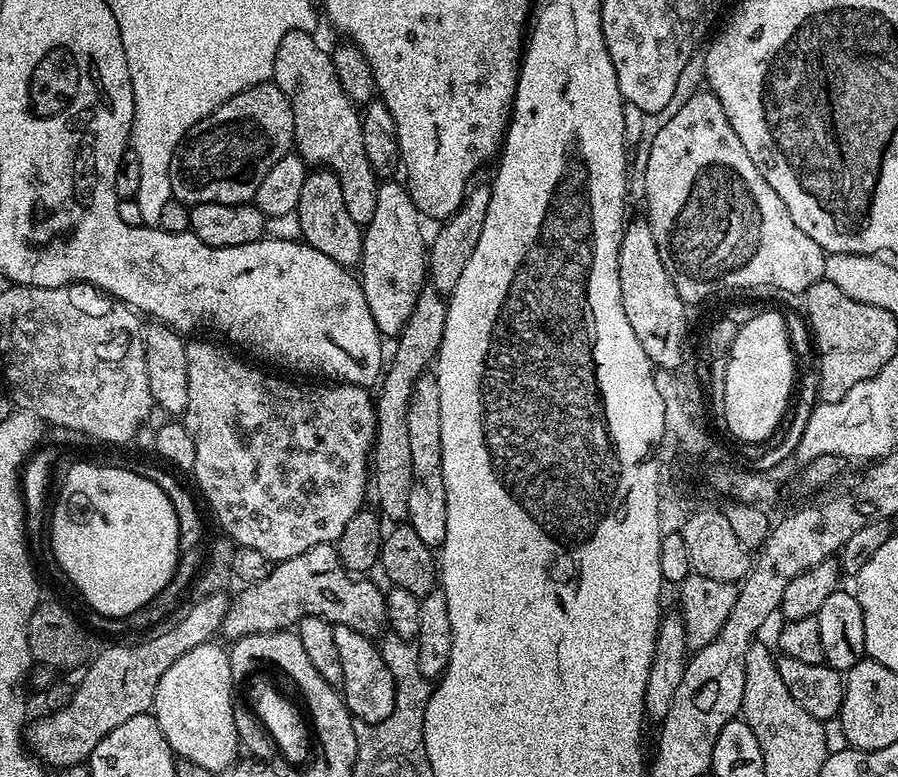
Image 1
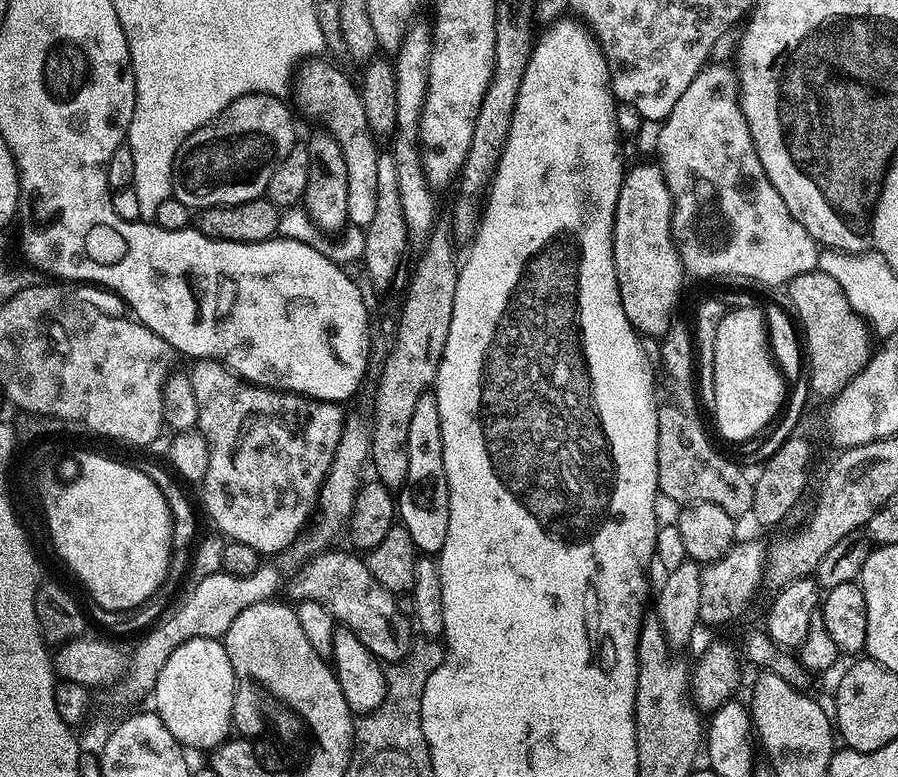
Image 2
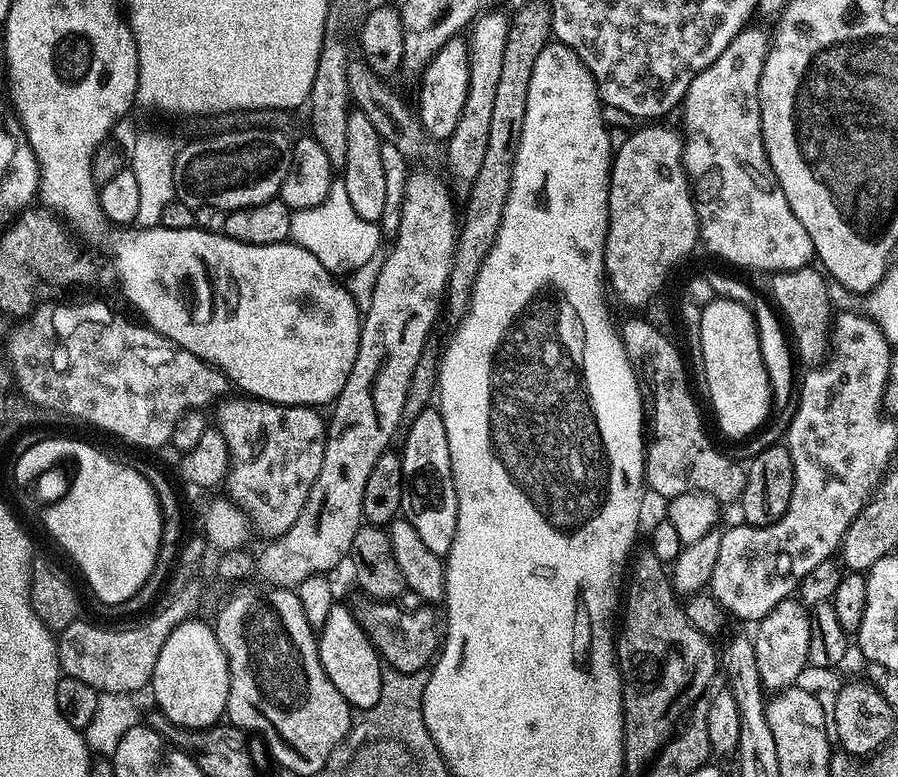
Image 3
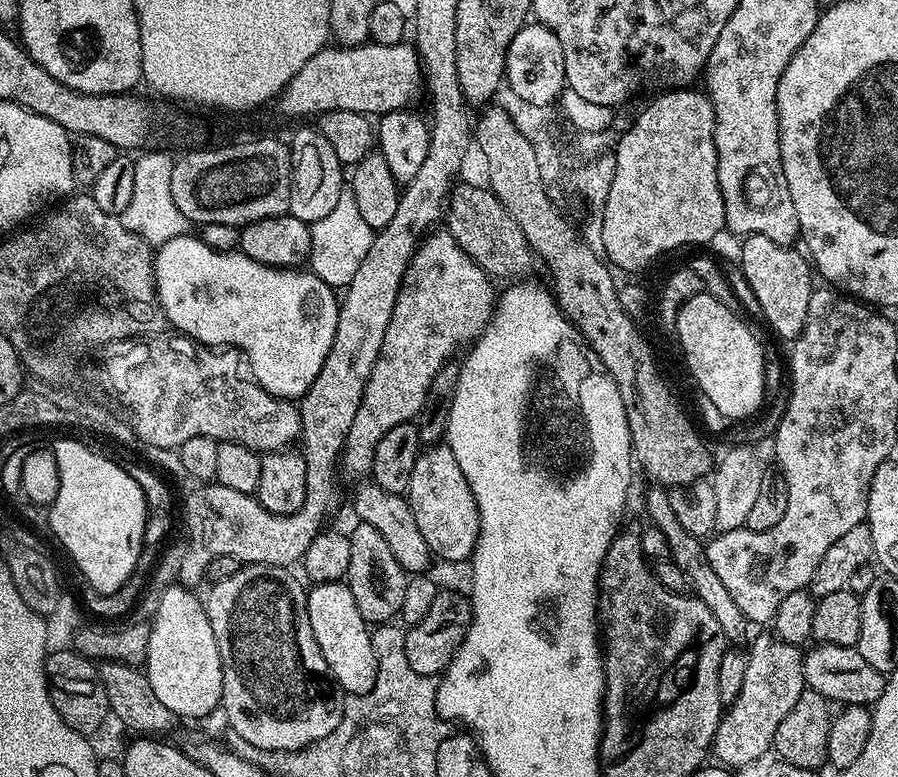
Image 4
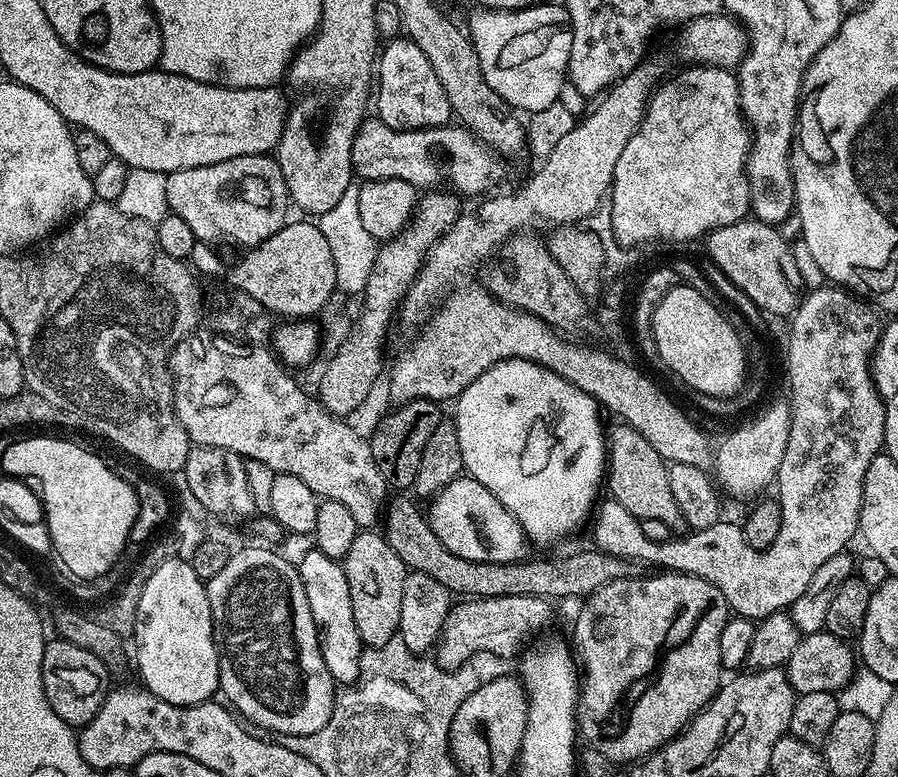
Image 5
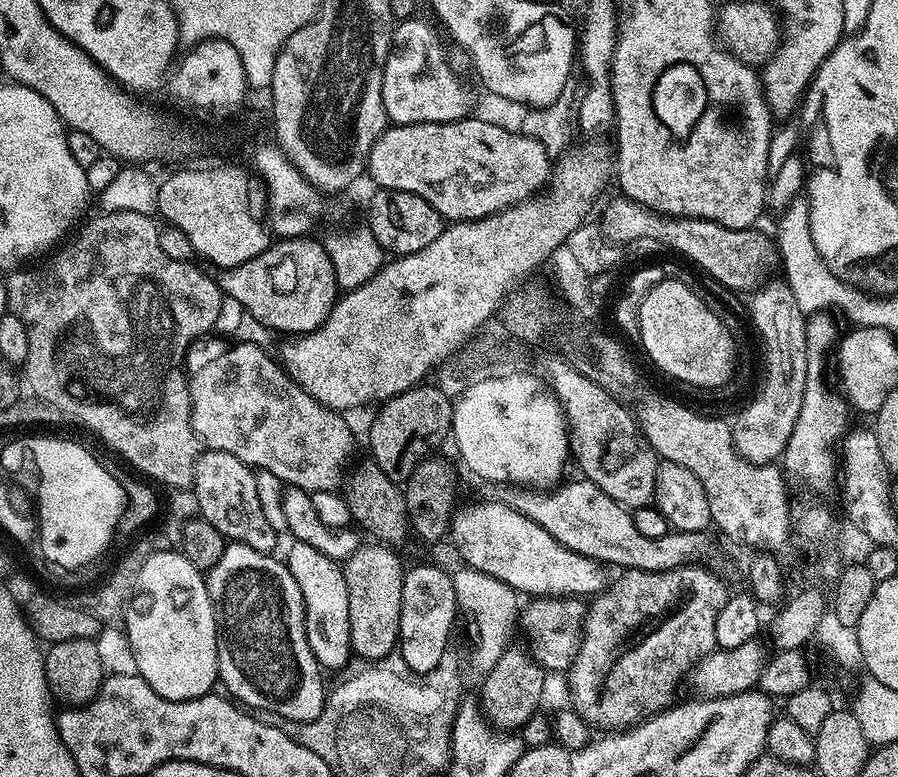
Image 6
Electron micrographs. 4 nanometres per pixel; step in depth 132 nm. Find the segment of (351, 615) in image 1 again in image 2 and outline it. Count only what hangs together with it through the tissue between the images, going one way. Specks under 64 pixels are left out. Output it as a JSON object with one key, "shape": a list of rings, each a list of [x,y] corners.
{"shape":[[[329,550],[313,557],[292,584],[292,592],[300,600],[322,602],[326,610],[349,632],[353,632],[381,662],[399,662],[412,650],[414,624],[409,613],[401,612],[397,597],[386,591],[370,574],[367,563],[351,551]]]}

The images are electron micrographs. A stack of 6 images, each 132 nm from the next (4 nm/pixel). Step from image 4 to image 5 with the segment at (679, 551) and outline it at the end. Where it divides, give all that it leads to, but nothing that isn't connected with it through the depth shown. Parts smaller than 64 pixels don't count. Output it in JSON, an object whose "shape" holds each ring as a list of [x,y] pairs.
{"shape":[[[616,422],[606,432],[606,492],[639,521],[655,518],[673,534],[689,531],[686,518],[682,518],[682,510],[678,510],[678,502],[674,502],[674,493],[670,491],[668,464],[638,430],[623,422]]]}

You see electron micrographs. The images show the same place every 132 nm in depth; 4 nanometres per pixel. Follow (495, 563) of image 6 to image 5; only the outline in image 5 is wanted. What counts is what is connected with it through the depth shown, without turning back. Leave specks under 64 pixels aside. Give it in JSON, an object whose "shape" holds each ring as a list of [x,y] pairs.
{"shape":[[[467,474],[457,476],[431,497],[429,504],[432,505],[426,508],[428,524],[438,536],[438,541],[446,546],[450,554],[472,559],[474,562],[510,564],[519,561],[525,555],[523,552],[526,538],[519,522],[512,517],[510,510],[506,510],[506,506],[502,506],[502,502],[498,502],[498,498],[494,498],[494,494],[490,494],[490,490],[486,490],[486,486],[482,486],[482,482],[472,479],[471,476]]]}

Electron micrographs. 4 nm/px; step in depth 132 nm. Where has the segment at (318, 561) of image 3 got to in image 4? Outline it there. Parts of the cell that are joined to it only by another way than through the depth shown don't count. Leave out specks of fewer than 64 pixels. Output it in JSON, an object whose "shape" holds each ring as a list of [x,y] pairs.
{"shape":[[[447,230],[433,231],[421,239],[402,278],[402,286],[398,290],[398,298],[390,314],[390,326],[386,326],[386,336],[382,338],[382,348],[374,362],[374,370],[370,370],[370,378],[364,387],[358,414],[354,414],[350,434],[346,434],[344,439],[343,471],[345,468],[352,476],[367,477],[372,470],[374,450],[378,450],[378,442],[382,442],[382,438],[387,432],[394,430],[394,426],[407,424],[419,417],[430,399],[434,378],[449,363],[448,359],[459,348],[467,349],[475,342],[491,320],[492,309],[495,308],[498,299],[497,289],[492,289],[491,283],[493,284],[493,281],[488,273],[483,272],[460,249],[458,242],[454,242]]]}

